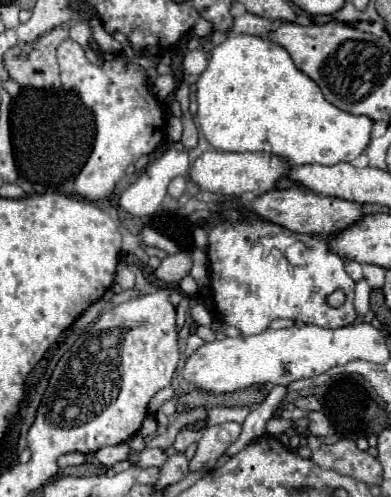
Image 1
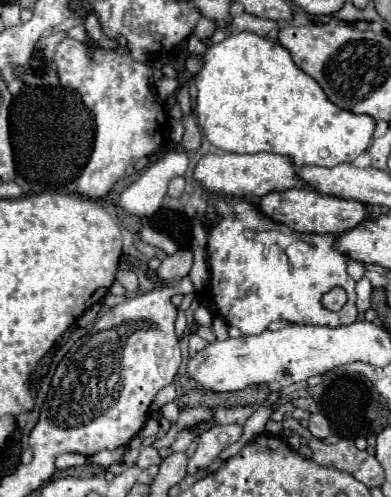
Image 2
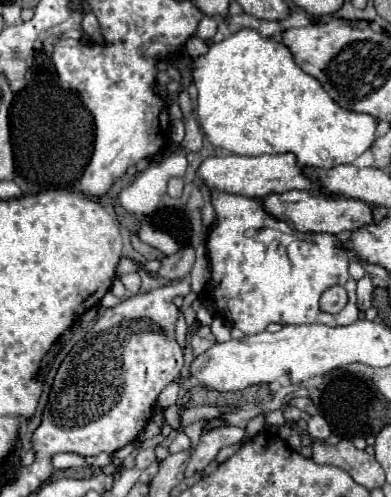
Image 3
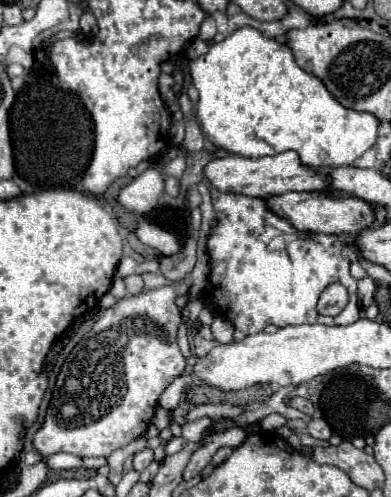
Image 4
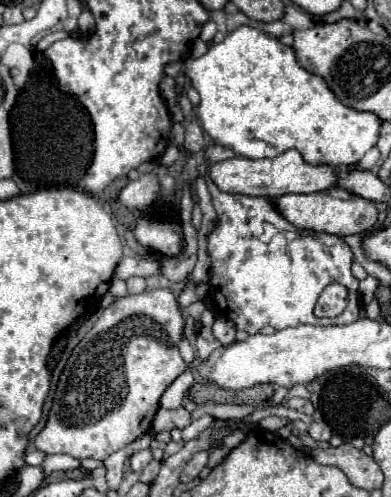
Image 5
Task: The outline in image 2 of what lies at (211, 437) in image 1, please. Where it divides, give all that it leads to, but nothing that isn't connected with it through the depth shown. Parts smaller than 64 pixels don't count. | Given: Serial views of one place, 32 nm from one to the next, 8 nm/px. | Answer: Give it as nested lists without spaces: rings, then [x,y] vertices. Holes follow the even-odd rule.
[[[220,424],[204,430],[198,440],[198,448],[194,456],[188,460],[188,474],[196,474],[198,470],[208,468],[220,452],[234,444],[240,438],[240,426],[238,424]]]

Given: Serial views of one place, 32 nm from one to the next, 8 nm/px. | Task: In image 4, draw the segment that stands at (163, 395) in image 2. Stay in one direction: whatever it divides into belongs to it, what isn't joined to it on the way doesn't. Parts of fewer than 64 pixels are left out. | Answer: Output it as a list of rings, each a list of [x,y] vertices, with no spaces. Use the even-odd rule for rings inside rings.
[[[180,376],[176,378],[162,394],[160,394],[160,400],[158,400],[158,406],[166,408],[166,410],[172,410],[180,404],[180,396],[182,396],[182,390],[186,384],[190,384],[192,378],[190,376]]]

